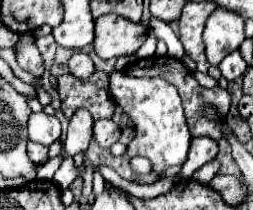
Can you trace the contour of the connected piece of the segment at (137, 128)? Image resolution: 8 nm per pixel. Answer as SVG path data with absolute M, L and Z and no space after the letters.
M112 71L110 93L134 123L134 139L130 141L126 151L128 157L142 155L150 159L152 173L156 177L160 177L168 167L182 165L186 161L192 137L186 125L180 95L174 85L164 81L162 77L132 77L122 71Z

